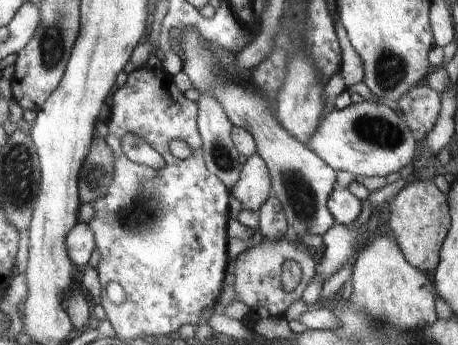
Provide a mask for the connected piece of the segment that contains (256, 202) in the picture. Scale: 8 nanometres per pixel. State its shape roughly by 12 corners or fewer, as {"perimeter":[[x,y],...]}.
{"perimeter":[[247,158],[232,193],[242,209],[259,212],[272,194],[269,170]]}

